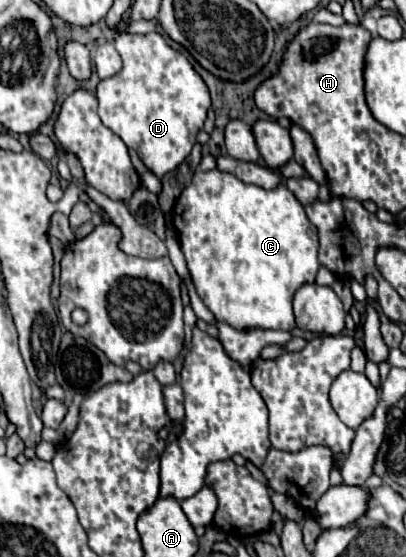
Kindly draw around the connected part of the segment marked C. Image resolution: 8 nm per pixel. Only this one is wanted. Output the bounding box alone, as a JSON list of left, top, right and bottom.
[173,170,319,328]

